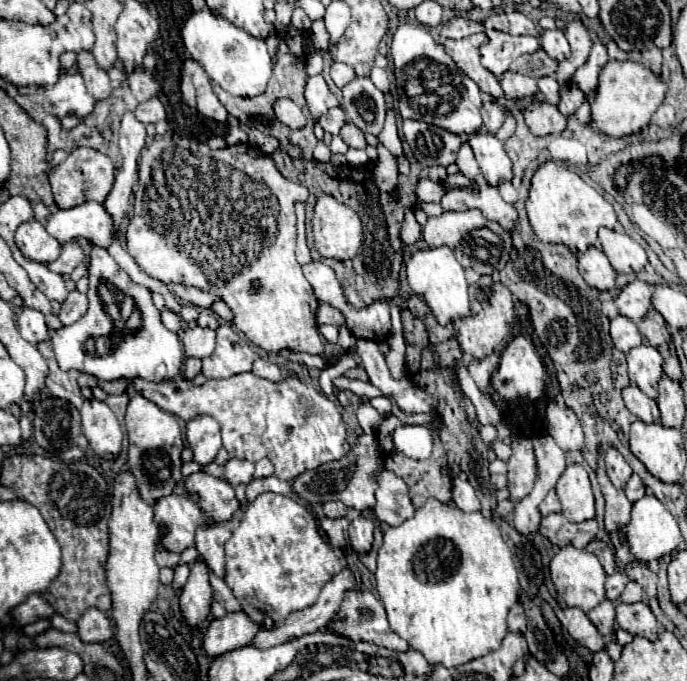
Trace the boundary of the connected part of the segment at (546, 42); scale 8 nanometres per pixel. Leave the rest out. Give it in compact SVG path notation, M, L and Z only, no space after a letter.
M560 29L544 31L540 35L540 47L556 61L564 61L570 57L570 45L568 45L568 41Z

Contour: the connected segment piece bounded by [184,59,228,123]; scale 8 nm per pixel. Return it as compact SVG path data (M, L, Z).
M186 59L184 61L184 71L192 77L192 83L196 87L196 101L198 101L196 109L198 109L198 113L202 117L208 117L208 119L216 119L220 123L226 123L228 113L226 113L224 105L218 101L218 97L214 95L210 77L206 75L204 67L198 61L194 61L194 59Z

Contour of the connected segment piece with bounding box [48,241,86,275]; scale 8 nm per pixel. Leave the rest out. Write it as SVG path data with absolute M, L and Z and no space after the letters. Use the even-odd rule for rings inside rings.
M68 241L68 243L64 243L60 257L56 261L48 263L48 269L56 271L60 275L64 275L64 273L70 275L74 271L74 267L78 267L82 263L86 263L86 255L84 255L82 247L76 241Z

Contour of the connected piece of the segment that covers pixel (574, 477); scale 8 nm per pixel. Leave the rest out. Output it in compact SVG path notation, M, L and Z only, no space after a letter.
M582 465L566 467L556 483L556 495L562 505L562 515L568 521L582 523L595 518L595 499L589 475Z

